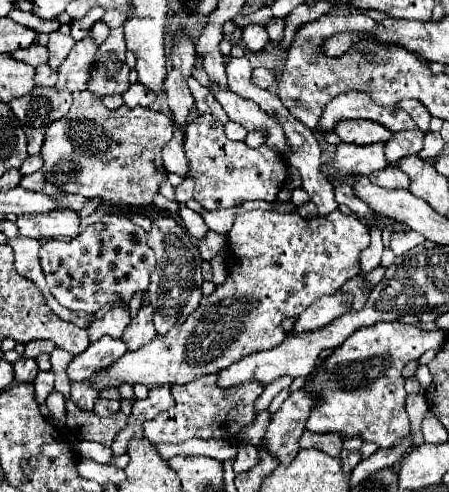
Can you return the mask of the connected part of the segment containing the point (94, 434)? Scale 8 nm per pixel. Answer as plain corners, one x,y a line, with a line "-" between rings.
67,400
67,426
81,438
89,442
99,442
103,446
111,446
117,432
125,428
127,416
123,412
117,412
109,418
99,418
93,412
83,412
77,408
71,400

